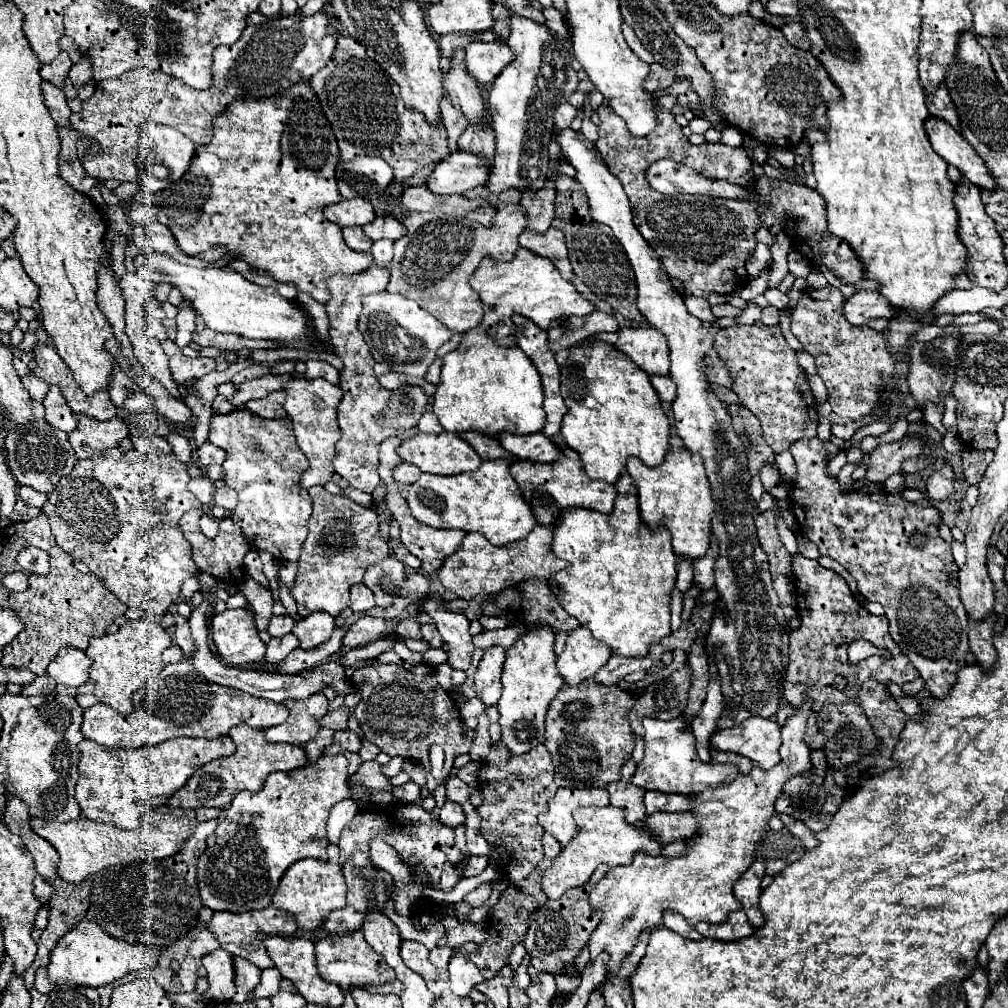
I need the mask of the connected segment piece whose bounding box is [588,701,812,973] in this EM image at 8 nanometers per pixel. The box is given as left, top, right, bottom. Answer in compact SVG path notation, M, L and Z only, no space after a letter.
M804 701L796 715L782 727L780 765L772 769L754 767L748 775L738 775L728 787L708 789L698 795L694 813L700 819L700 835L688 839L688 853L684 857L651 857L638 852L630 865L612 867L594 885L589 901L594 909L602 911L602 921L592 933L588 947L592 959L602 951L610 955L608 973L620 969L622 959L634 949L642 929L662 923L662 911L676 911L694 927L700 921L712 925L724 923L728 913L740 909L738 899L732 895L732 887L754 861L756 843L770 831L768 821L774 815L774 801L778 799L782 785L792 775L812 769L810 747L802 739L810 705L812 701Z

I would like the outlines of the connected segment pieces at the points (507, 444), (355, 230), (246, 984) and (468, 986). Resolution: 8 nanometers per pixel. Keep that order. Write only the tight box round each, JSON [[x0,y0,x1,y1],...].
[[498,433,560,463],[344,227,372,251],[232,957,260,1003],[448,943,484,995]]

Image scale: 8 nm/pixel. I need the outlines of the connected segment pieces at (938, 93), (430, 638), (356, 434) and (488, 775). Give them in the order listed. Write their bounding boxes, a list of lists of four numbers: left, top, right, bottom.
[[926,83,958,129],[422,625,442,647],[326,267,398,493],[478,741,558,881]]

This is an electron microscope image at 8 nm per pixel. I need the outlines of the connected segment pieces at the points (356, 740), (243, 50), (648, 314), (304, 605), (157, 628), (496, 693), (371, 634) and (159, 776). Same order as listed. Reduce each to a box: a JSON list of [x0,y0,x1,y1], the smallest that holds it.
[[334,731,360,751],[68,11,338,183],[558,129,788,719],[290,487,390,617],[56,619,172,713],[474,645,506,705],[342,617,386,649],[76,737,236,829]]

